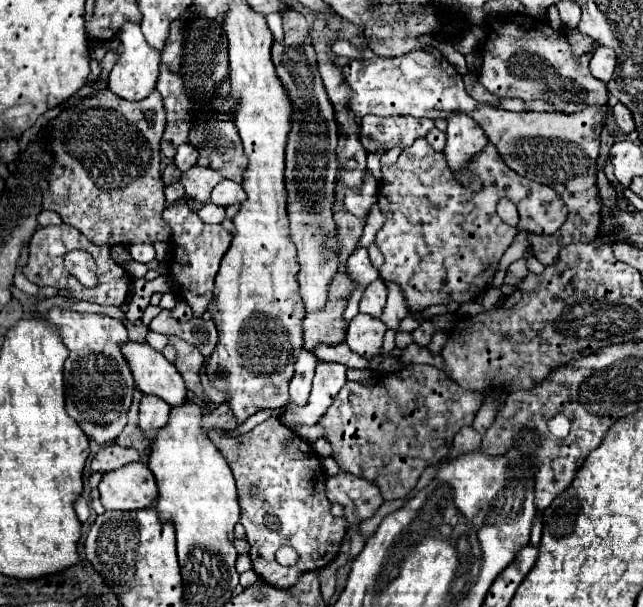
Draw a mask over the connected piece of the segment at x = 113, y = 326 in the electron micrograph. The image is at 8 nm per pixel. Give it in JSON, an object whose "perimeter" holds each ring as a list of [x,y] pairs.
{"perimeter":[[[58,307],[48,311],[48,319],[60,329],[64,345],[70,351],[64,363],[66,413],[80,425],[88,439],[100,445],[114,441],[126,427],[134,391],[132,371],[120,351],[120,345],[128,341],[124,323],[102,313],[76,313]]]}

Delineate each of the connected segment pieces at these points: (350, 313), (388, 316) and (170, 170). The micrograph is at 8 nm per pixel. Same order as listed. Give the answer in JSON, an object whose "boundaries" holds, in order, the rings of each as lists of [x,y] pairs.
{"boundaries":[[[[358,247],[346,261],[346,275],[354,281],[354,291],[348,297],[348,305],[344,311],[344,323],[348,323],[358,313],[358,301],[364,293],[364,289],[378,279],[378,271],[372,267],[368,259],[368,251],[364,247]]],[[[386,283],[386,287],[388,287],[388,301],[380,315],[386,327],[396,329],[404,317],[418,317],[416,313],[408,311],[408,305],[404,303],[404,293],[400,291],[400,287],[396,287],[396,283]]],[[[170,163],[170,165],[164,169],[164,173],[162,173],[162,181],[164,181],[166,185],[172,185],[172,183],[180,181],[180,175],[182,175],[182,171],[180,171],[174,163]]]]}

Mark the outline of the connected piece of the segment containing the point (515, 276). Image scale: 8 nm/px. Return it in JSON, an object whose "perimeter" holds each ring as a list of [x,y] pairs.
{"perimeter":[[[518,259],[514,261],[508,271],[506,271],[506,277],[504,277],[504,284],[516,285],[518,281],[522,281],[522,277],[528,275],[528,267],[526,267],[526,261],[524,259]]]}

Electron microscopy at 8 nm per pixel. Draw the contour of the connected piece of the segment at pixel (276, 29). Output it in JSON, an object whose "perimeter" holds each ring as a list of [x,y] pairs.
{"perimeter":[[[270,13],[270,15],[266,17],[266,21],[268,21],[268,27],[270,27],[272,35],[274,35],[274,41],[280,41],[280,39],[284,39],[284,29],[282,29],[282,15],[280,15],[280,13]]]}

